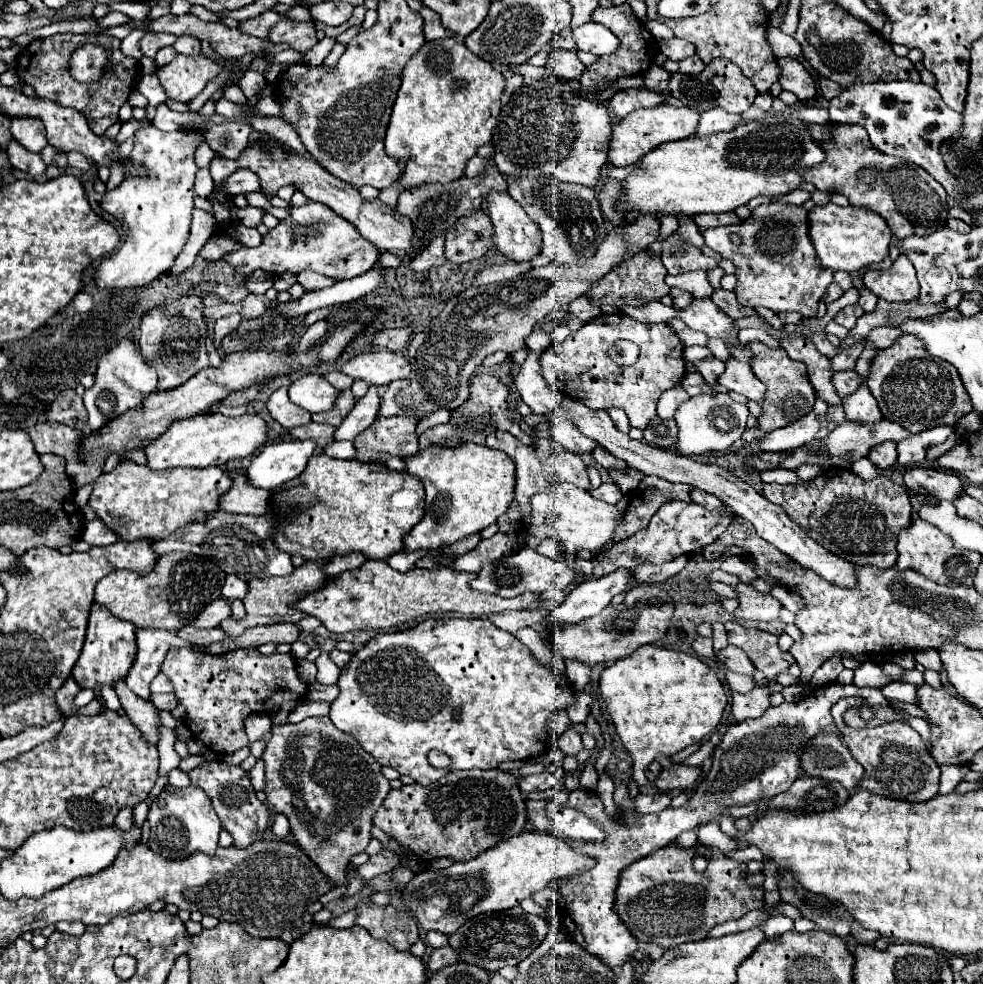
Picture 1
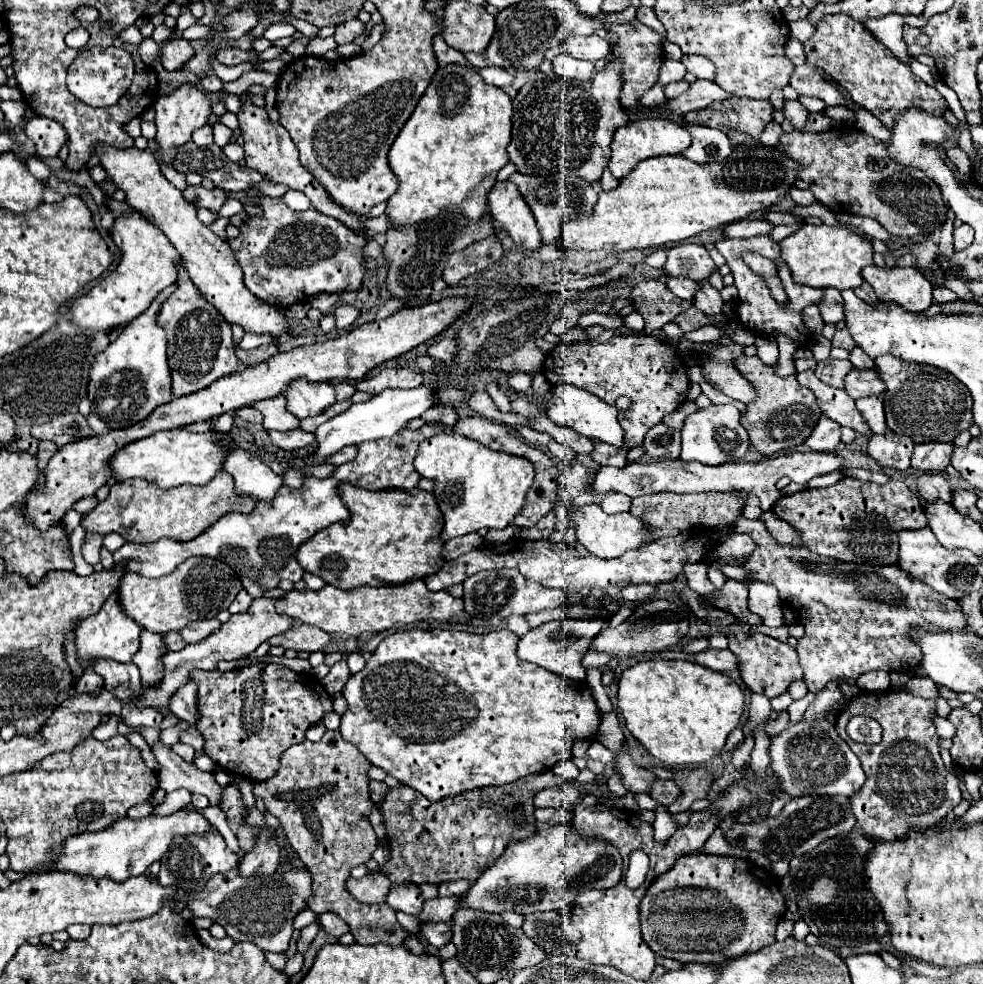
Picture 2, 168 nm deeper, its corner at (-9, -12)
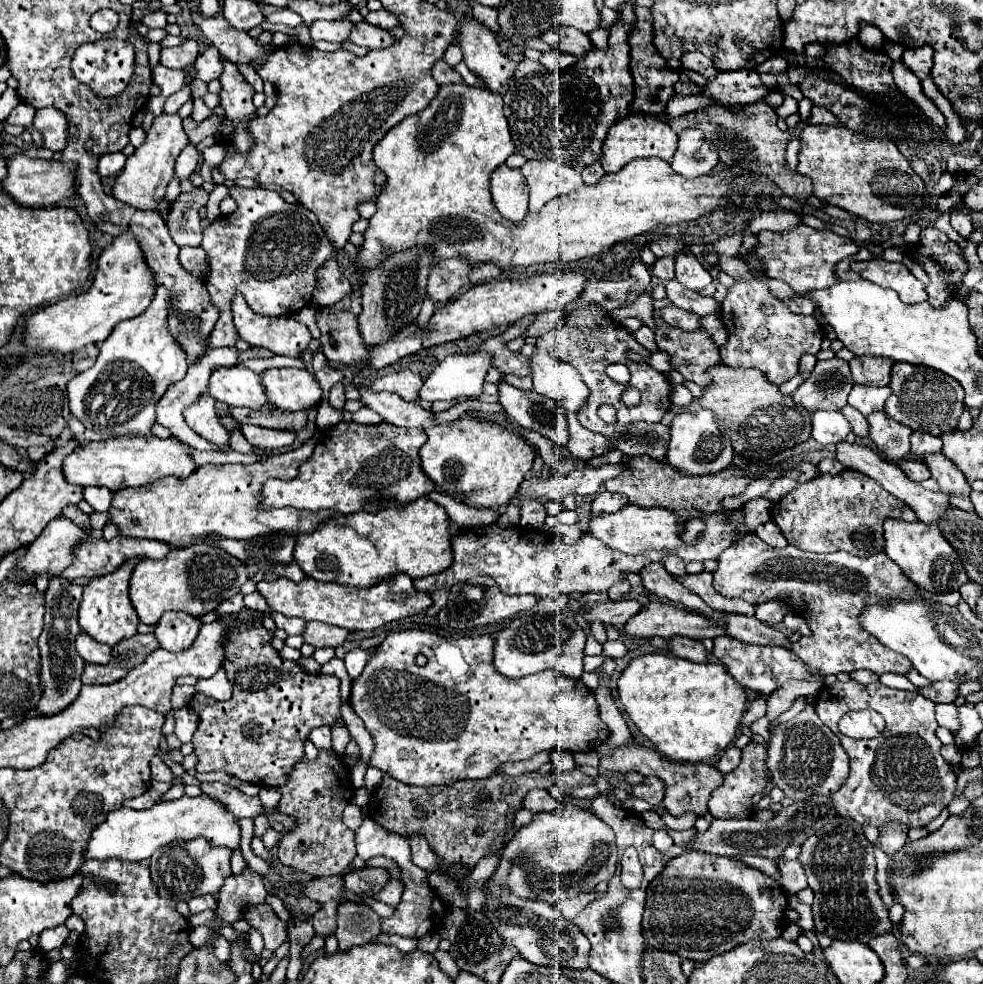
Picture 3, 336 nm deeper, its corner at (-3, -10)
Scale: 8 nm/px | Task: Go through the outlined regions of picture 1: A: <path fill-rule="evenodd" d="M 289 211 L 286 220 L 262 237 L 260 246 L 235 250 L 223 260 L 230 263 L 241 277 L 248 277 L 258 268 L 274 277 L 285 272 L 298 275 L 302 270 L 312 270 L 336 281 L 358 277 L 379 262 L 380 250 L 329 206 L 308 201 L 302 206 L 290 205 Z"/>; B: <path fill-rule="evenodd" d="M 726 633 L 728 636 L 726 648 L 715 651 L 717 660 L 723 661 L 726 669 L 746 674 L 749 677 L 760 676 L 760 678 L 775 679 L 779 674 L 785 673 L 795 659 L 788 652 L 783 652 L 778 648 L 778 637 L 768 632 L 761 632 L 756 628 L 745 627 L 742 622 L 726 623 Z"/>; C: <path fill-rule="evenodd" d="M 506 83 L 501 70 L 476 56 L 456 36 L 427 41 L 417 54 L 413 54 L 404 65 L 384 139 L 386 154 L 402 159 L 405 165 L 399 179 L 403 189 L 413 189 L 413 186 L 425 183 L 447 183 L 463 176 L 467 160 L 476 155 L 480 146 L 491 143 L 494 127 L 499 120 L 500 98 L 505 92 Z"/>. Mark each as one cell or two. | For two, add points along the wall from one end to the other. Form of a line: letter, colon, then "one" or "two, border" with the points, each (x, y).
A: one
B: two, border (729, 645), (736, 645), (740, 648), (758, 673)
C: one

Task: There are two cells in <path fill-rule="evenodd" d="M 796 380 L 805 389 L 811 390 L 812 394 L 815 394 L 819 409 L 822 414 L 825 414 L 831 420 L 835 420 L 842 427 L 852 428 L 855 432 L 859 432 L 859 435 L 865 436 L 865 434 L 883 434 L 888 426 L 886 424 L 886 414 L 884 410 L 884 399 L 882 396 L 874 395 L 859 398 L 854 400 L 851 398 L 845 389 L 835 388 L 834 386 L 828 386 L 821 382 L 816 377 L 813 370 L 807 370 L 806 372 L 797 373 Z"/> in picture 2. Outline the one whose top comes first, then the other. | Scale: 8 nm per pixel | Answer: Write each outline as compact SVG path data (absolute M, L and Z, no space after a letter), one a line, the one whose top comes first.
M813 370L797 373L796 380L815 394L822 414L835 420L835 423L842 427L852 428L855 432L859 432L859 435L871 434L871 427L856 408L856 400L851 398L845 389L824 384L816 377Z
M874 395L859 398L856 400L856 408L864 421L867 421L871 427L873 434L883 434L888 429L882 396Z

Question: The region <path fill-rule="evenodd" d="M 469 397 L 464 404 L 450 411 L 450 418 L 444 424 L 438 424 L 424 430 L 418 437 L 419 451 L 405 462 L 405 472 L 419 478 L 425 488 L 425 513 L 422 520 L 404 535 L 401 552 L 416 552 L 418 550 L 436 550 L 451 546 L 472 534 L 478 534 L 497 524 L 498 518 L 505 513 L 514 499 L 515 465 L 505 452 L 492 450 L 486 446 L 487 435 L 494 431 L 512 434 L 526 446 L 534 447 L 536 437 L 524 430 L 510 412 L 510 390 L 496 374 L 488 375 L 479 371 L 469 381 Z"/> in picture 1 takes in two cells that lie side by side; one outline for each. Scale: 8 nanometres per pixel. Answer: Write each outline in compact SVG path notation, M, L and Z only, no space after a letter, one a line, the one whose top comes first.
M479 371L471 377L469 381L469 397L464 404L450 411L450 418L444 424L438 424L424 430L418 437L419 451L426 450L430 446L440 446L443 448L456 448L462 444L473 443L479 446L486 446L487 435L494 431L503 431L512 434L526 446L534 447L536 437L524 430L510 412L509 400L510 390L496 374L488 375Z
M466 443L456 448L430 446L405 462L405 472L419 478L425 488L422 520L404 535L401 552L436 550L451 546L497 524L514 499L515 465L505 452Z

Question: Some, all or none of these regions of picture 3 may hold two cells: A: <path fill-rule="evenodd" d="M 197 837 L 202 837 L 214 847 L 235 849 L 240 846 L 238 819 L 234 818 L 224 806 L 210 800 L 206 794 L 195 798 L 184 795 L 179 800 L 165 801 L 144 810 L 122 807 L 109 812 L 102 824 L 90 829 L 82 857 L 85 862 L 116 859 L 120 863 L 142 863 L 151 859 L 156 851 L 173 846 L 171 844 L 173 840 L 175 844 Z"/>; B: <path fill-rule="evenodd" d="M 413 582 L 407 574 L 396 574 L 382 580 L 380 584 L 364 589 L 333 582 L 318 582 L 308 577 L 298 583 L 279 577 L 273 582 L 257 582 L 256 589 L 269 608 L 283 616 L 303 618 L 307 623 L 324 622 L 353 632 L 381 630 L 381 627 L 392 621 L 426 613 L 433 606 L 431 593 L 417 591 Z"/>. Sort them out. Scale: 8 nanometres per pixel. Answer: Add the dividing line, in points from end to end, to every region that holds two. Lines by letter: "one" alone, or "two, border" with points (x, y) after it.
A: one
B: one

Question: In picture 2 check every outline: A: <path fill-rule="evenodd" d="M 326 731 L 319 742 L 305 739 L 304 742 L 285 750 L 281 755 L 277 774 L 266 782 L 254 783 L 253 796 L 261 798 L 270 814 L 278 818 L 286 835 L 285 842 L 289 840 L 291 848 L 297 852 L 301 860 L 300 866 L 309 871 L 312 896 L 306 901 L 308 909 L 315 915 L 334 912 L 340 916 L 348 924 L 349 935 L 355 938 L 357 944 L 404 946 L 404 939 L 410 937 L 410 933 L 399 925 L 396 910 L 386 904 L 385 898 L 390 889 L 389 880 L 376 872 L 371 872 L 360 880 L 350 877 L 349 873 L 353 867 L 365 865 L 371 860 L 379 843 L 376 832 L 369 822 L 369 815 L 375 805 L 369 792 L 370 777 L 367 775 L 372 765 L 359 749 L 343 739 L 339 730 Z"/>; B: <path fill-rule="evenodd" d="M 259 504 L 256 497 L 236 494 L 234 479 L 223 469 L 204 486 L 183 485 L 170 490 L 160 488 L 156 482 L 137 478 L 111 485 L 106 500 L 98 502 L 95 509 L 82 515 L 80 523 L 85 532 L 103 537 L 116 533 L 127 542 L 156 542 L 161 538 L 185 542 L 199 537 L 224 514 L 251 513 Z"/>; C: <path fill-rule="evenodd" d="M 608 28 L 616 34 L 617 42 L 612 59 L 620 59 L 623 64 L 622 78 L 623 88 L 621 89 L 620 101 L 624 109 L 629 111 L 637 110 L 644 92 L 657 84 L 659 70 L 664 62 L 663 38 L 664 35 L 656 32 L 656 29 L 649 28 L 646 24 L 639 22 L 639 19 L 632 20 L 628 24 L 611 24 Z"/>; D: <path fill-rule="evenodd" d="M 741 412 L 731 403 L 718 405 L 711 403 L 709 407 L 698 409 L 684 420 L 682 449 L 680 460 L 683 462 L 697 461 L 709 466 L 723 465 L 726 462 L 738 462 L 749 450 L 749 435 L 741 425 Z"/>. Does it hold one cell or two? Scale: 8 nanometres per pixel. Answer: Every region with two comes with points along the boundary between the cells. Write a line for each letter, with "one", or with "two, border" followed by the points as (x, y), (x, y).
A: two, border (350, 877), (344, 882), (344, 889), (357, 900), (370, 904), (385, 904)
B: one
C: one
D: one

